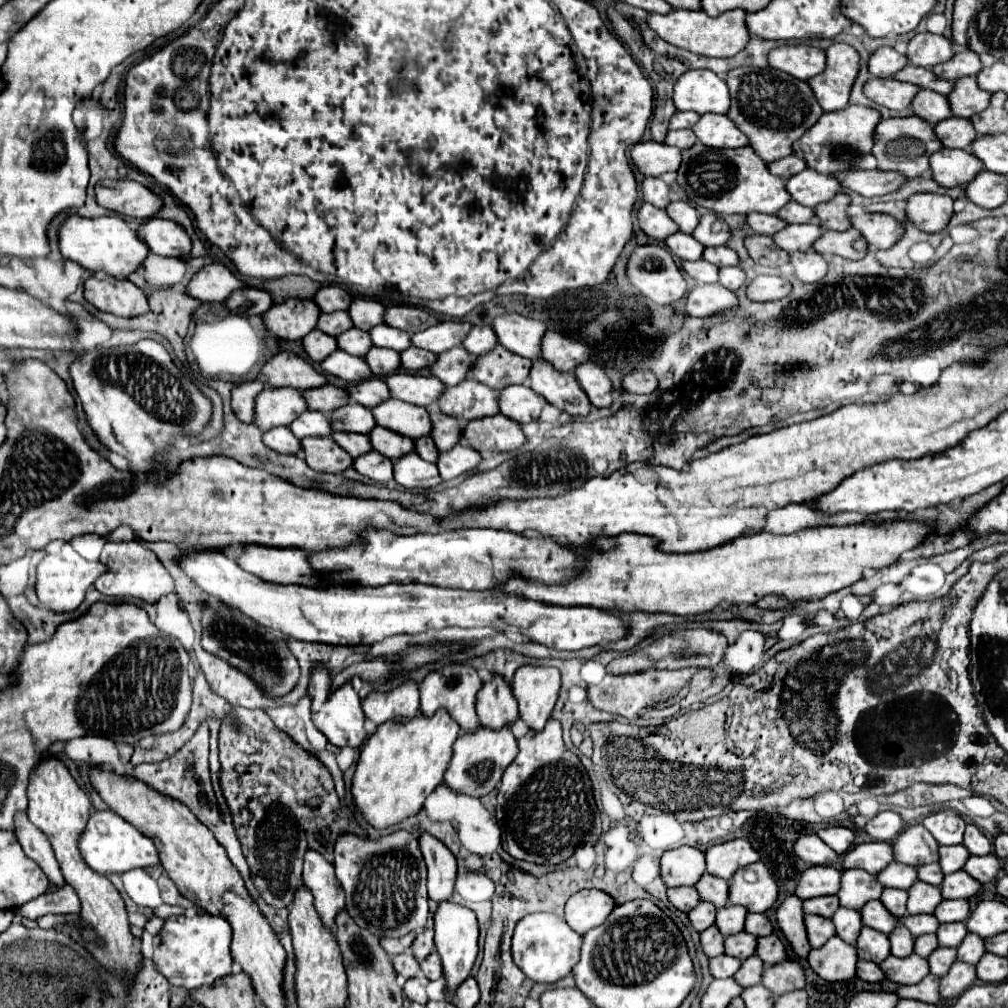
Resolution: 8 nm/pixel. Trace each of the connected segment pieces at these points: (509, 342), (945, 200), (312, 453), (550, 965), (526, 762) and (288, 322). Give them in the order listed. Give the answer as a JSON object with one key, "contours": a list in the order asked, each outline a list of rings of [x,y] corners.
{"contours":[[[[506,313],[494,319],[492,323],[500,345],[508,351],[514,351],[528,359],[542,357],[542,337],[546,335],[546,323],[538,319],[530,319],[518,313]]],[[[918,193],[908,199],[906,215],[918,229],[926,233],[938,233],[950,223],[950,217],[954,215],[952,203],[954,199],[948,195]]],[[[306,437],[302,439],[302,447],[306,451],[306,463],[314,471],[336,475],[344,473],[354,463],[354,459],[330,437]]],[[[540,911],[518,921],[512,937],[512,957],[522,973],[534,983],[556,983],[572,973],[580,959],[580,945],[582,935],[576,933],[564,917],[550,911]]],[[[550,717],[542,731],[528,731],[518,739],[518,747],[520,753],[504,771],[498,787],[496,819],[504,831],[502,847],[516,859],[562,863],[574,847],[596,843],[602,833],[588,773],[580,759],[564,747],[558,719]]],[[[288,299],[266,311],[266,327],[280,339],[304,339],[320,319],[320,307],[310,299]]]]}

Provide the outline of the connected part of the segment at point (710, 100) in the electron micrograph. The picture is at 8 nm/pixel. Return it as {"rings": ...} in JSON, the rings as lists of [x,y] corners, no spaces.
{"rings":[[[690,69],[674,85],[674,105],[678,111],[726,113],[730,109],[730,91],[722,77],[708,69]]]}

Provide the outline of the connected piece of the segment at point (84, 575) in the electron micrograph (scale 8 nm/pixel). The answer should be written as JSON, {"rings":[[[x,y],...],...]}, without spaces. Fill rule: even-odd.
{"rings":[[[70,543],[62,547],[58,555],[46,555],[38,565],[38,577],[36,577],[36,595],[40,603],[50,603],[54,611],[74,611],[88,591],[88,587],[94,585],[94,581],[106,573],[106,565],[102,561],[86,561],[82,559]]]}

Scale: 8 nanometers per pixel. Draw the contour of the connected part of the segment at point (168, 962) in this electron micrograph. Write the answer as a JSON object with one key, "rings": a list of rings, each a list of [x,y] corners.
{"rings":[[[208,913],[198,915],[180,915],[166,919],[162,931],[154,937],[154,963],[158,965],[158,971],[170,981],[170,985],[180,985],[188,989],[196,989],[202,985],[212,985],[216,979],[226,977],[232,973],[232,953],[230,953],[230,941],[232,941],[232,929],[226,919],[214,917]]]}

